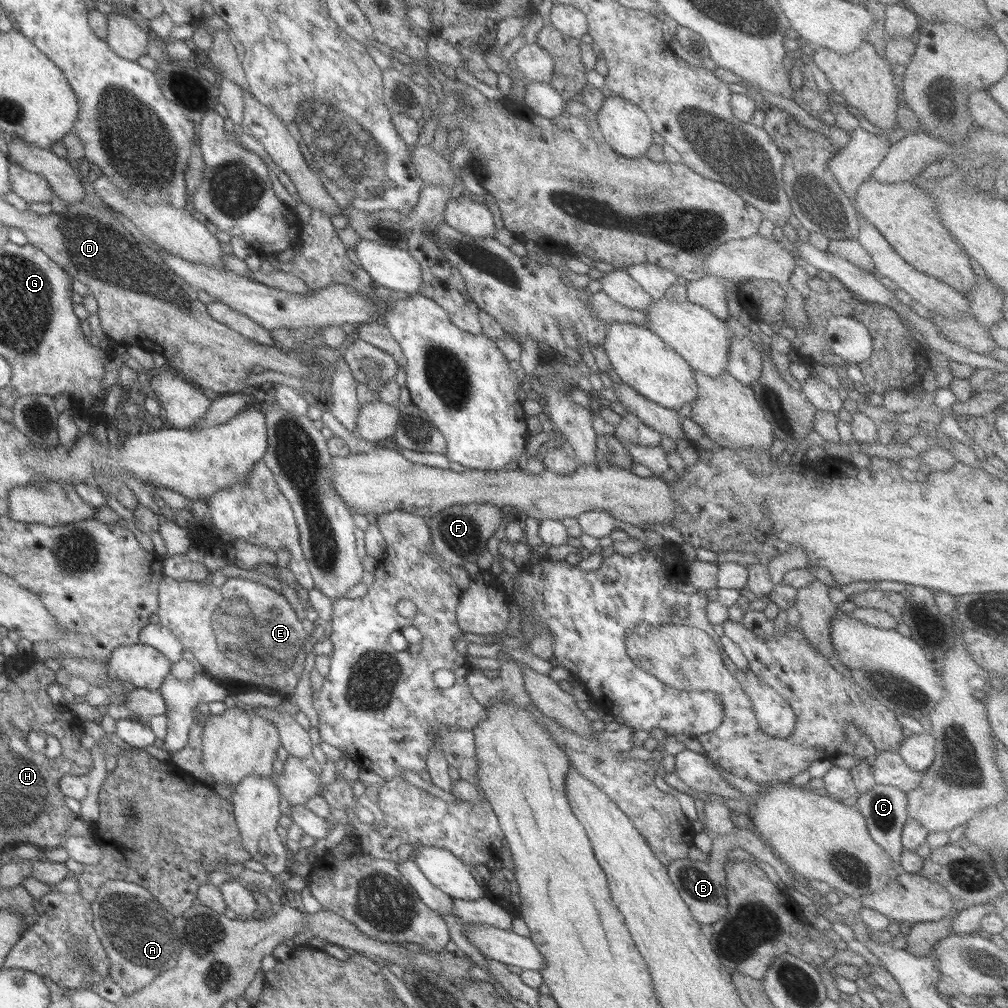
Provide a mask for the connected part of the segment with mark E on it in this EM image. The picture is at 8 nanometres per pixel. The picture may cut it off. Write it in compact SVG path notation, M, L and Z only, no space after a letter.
M162 577L158 584L157 594L158 607L155 612L159 618L157 624L168 628L169 632L171 632L171 634L173 634L173 636L182 644L184 650L187 650L189 654L193 654L193 658L195 658L203 667L203 670L211 676L210 680L214 681L217 685L223 686L232 697L237 693L252 691L259 691L274 696L290 696L294 691L297 680L300 679L302 673L304 657L312 646L311 641L308 639L309 636L301 625L301 621L295 617L293 609L290 609L289 603L287 603L281 592L275 591L262 583L258 583L257 580L251 581L238 577L227 577L223 585L219 587L215 587L212 583L198 584L198 582L176 581L169 577Z

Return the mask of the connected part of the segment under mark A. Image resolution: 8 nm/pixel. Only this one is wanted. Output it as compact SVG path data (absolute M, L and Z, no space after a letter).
M106 880L96 888L90 903L92 927L109 962L108 978L121 988L123 996L145 987L161 972L174 966L180 947L180 937L173 924L174 916L163 910L147 890L122 880Z

